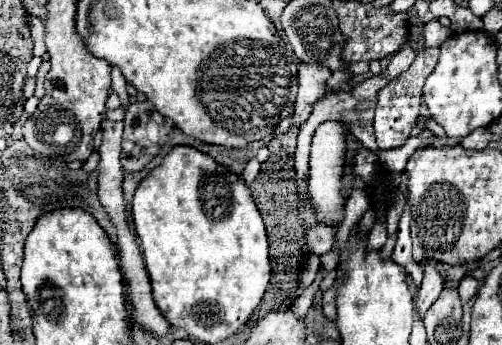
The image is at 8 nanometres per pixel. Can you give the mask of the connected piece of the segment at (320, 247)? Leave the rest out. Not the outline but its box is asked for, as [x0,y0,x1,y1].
[306,226,334,256]

